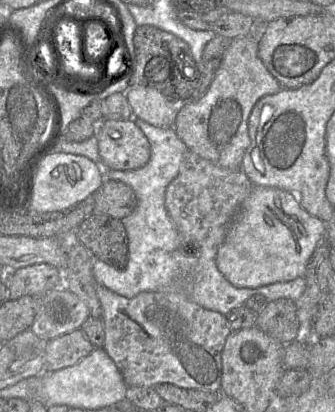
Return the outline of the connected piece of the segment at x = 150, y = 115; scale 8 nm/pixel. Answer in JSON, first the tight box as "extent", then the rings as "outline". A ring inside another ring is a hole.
{"extent":[126,86,177,128],"outline":[[[130,86],[126,98],[133,116],[159,128],[174,127],[177,107],[152,87]]]}

